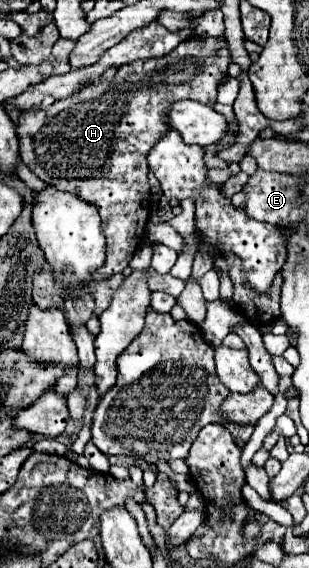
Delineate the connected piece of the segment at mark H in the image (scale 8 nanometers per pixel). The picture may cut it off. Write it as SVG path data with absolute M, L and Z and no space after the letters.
M190 37L166 57L122 65L112 79L98 77L98 81L90 81L90 85L84 85L78 93L74 93L74 97L58 99L46 109L28 109L18 115L16 133L20 139L20 159L24 165L32 169L46 185L74 193L98 207L102 217L102 231L106 237L106 261L102 269L94 273L96 283L122 273L142 243L150 215L150 209L146 209L150 207L146 155L154 147L154 141L162 139L170 131L170 105L180 99L192 99L212 107L216 103L216 87L226 77L230 61L230 49L224 37Z

